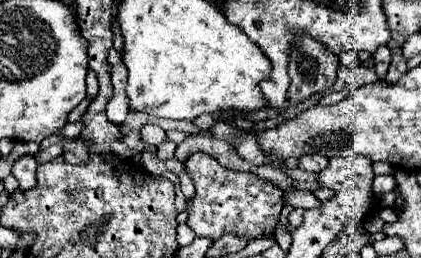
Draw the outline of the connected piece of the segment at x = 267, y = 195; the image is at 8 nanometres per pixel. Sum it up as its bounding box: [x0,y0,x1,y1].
[185,152,283,240]

